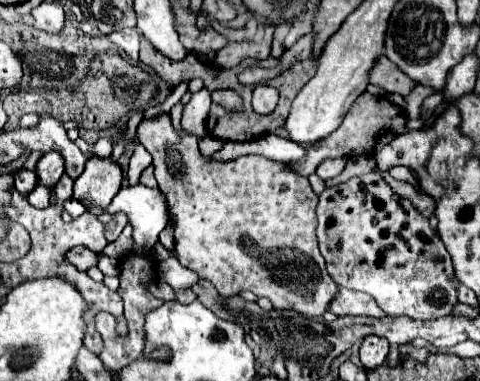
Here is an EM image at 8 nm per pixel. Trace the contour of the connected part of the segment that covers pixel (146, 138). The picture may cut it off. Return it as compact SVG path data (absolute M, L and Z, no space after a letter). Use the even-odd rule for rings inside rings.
M170 116L142 120L138 126L138 140L154 158L154 176L166 198L168 218L174 226L176 254L182 266L208 280L222 296L250 290L256 296L266 296L276 310L294 310L308 318L318 318L330 308L330 302L338 294L338 286L330 278L318 250L318 194L312 190L308 178L264 156L240 156L230 162L212 162L202 156L198 138L190 134L178 136L174 132Z

